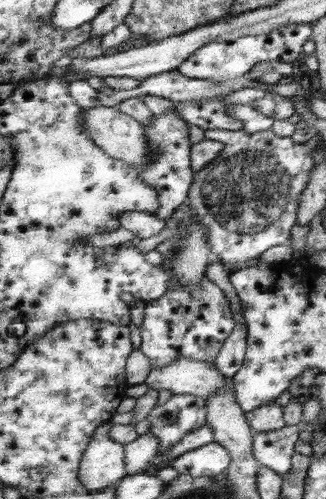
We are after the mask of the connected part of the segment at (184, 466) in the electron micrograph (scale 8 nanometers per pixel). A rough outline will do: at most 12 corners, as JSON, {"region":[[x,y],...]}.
{"region":[[212,442],[182,454],[170,465],[180,474],[216,476],[232,457]]}

